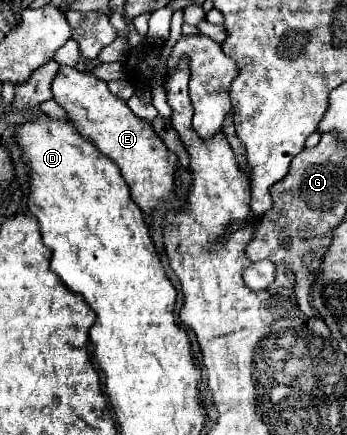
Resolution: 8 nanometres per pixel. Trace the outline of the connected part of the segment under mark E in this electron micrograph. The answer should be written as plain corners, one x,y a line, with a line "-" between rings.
59,66
51,90
55,102
65,110
65,118
87,140
91,140
103,156
111,158
119,166
125,182
131,188
131,198
145,214
151,214
155,206
165,204
173,198
175,162
169,160
167,146
149,122
135,116
125,104
125,100
111,94
107,82
87,72
79,72
71,66

